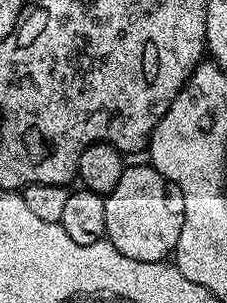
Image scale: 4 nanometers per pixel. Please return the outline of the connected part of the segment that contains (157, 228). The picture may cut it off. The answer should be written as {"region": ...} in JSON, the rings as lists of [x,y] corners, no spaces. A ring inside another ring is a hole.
{"region":[[[146,163],[139,164],[136,168],[124,167],[121,174],[121,182],[113,186],[113,190],[105,198],[105,239],[113,245],[125,258],[133,258],[137,262],[157,262],[166,261],[174,253],[177,242],[181,238],[181,226],[183,218],[178,207],[171,205],[171,200],[167,197],[168,181],[156,168],[148,166]]]}

